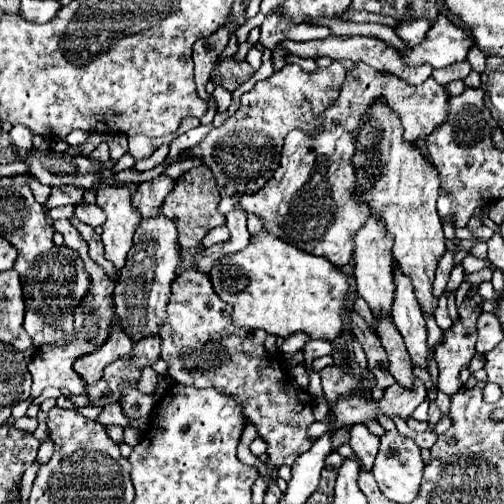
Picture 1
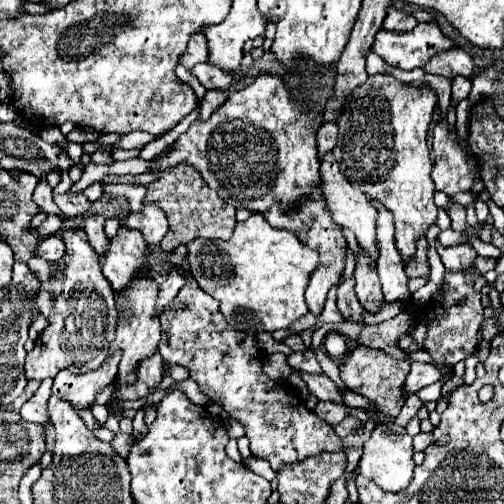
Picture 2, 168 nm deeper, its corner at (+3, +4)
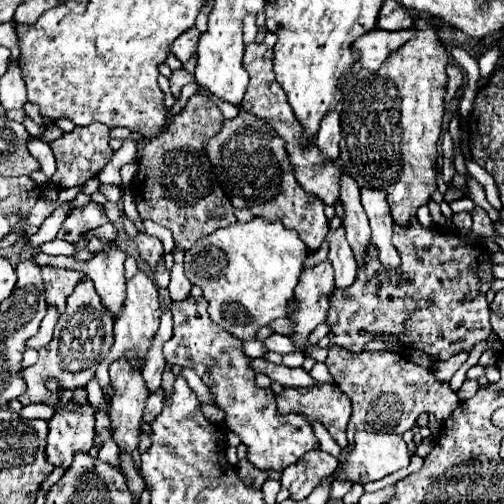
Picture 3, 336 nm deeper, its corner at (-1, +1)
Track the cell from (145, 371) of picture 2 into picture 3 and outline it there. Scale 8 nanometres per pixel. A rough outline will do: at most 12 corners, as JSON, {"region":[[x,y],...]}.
{"region":[[164,389],[146,399],[146,423],[162,411]]}

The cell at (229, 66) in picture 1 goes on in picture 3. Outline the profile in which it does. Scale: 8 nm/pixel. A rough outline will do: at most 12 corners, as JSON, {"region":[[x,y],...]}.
{"region":[[186,69],[174,71],[170,91],[178,97],[186,83],[194,81],[194,73]]}

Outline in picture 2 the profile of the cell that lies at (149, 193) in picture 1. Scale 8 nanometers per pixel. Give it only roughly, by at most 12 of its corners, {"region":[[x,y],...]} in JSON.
{"region":[[154,204],[130,214],[126,226],[140,230],[148,246],[158,246],[168,230]]}

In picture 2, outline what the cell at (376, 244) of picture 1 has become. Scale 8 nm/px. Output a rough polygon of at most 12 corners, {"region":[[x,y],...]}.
{"region":[[332,152],[320,158],[332,220],[376,260],[376,210],[344,178]]}

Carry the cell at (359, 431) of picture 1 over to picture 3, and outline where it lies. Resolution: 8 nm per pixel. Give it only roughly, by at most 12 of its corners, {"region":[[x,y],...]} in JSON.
{"region":[[328,383],[284,389],[280,413],[320,419],[346,447],[350,399]]}

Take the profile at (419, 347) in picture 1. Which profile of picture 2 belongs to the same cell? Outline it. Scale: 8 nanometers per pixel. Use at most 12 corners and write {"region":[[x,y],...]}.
{"region":[[376,200],[376,258],[384,300],[408,300],[392,212]]}

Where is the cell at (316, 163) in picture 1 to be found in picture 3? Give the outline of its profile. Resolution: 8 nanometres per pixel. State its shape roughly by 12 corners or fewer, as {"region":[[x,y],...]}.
{"region":[[330,261],[302,271],[296,291],[300,305],[290,337],[306,347],[314,327],[326,321],[336,289]]}

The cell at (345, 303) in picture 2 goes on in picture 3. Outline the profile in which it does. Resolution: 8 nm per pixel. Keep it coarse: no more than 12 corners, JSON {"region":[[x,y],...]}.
{"region":[[344,229],[328,235],[336,289],[356,281],[356,261]]}

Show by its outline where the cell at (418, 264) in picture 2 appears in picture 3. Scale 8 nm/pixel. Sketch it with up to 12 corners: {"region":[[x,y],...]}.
{"region":[[394,231],[400,283],[368,251],[330,341],[380,333],[438,361],[492,333],[492,259],[454,231]]}

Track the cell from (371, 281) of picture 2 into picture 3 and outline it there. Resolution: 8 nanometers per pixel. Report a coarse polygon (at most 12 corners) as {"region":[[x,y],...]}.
{"region":[[342,175],[346,239],[358,267],[370,245],[370,225],[360,187]]}

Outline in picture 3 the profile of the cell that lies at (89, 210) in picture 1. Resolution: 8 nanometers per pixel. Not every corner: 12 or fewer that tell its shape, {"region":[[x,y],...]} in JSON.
{"region":[[114,241],[82,262],[42,252],[34,259],[86,273],[114,313],[124,303],[126,253]]}

